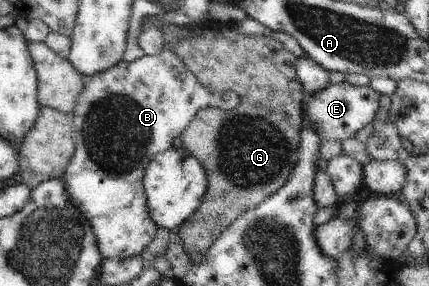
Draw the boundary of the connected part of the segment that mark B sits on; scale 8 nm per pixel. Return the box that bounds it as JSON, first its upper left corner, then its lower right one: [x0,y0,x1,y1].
[62,47,240,260]

